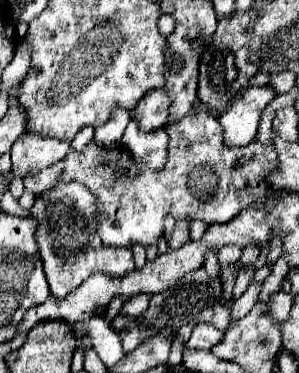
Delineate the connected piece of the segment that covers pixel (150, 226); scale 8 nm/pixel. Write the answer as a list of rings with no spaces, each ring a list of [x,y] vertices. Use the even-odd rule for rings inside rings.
[[[204,105],[194,107],[182,121],[164,129],[170,137],[164,171],[152,171],[148,165],[136,161],[126,147],[100,147],[92,141],[82,153],[70,151],[58,163],[28,175],[24,187],[34,195],[42,195],[58,183],[78,181],[86,185],[96,197],[100,217],[98,233],[106,245],[116,247],[156,245],[166,215],[222,223],[230,221],[230,217],[238,215],[242,209],[250,209],[250,205],[268,205],[274,197],[272,185],[266,181],[266,173],[278,167],[278,153],[272,143],[264,145],[254,141],[246,147],[230,149],[224,145],[218,119]]]

